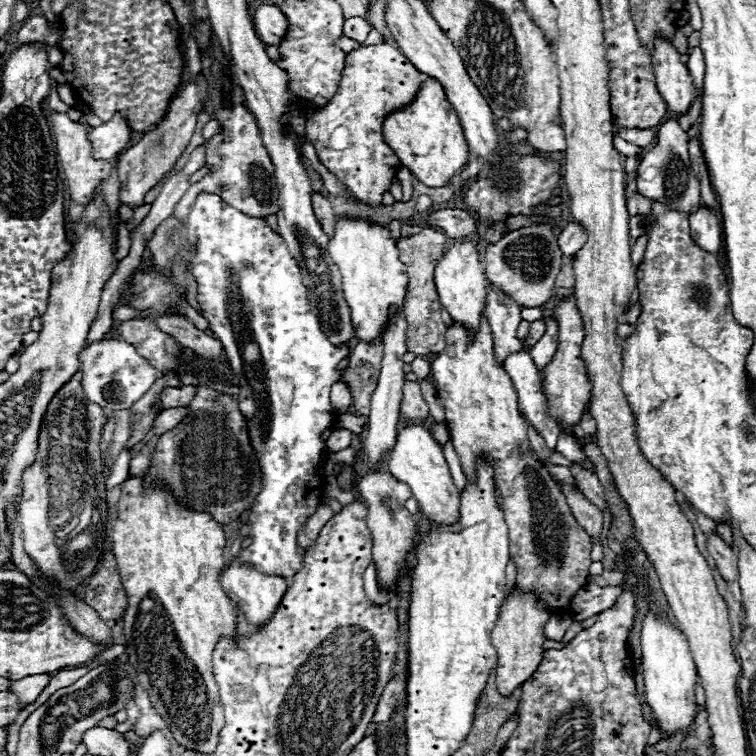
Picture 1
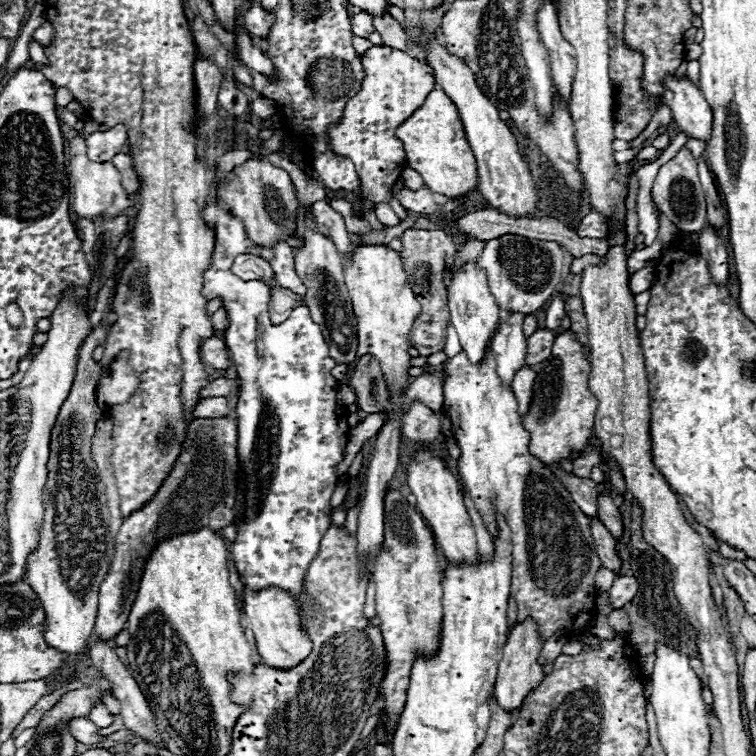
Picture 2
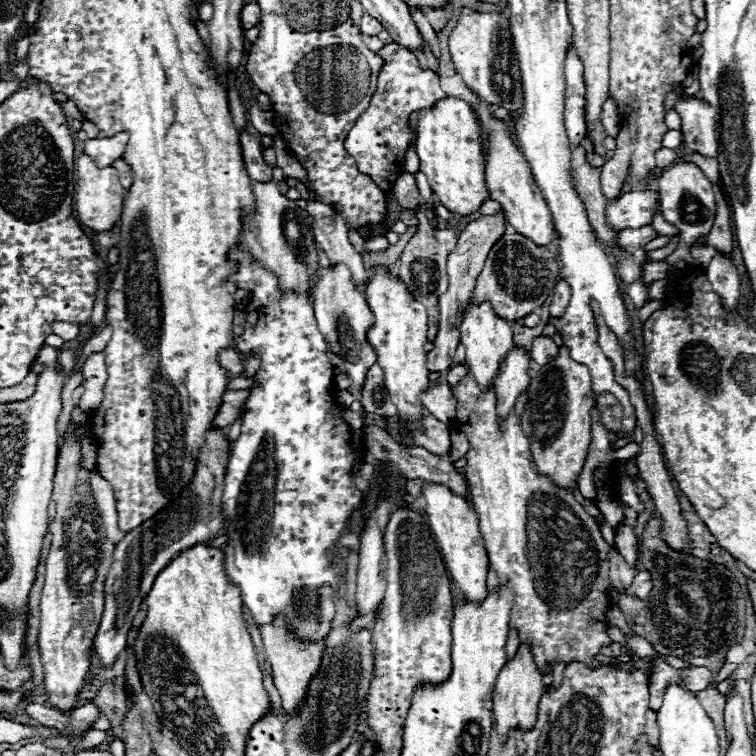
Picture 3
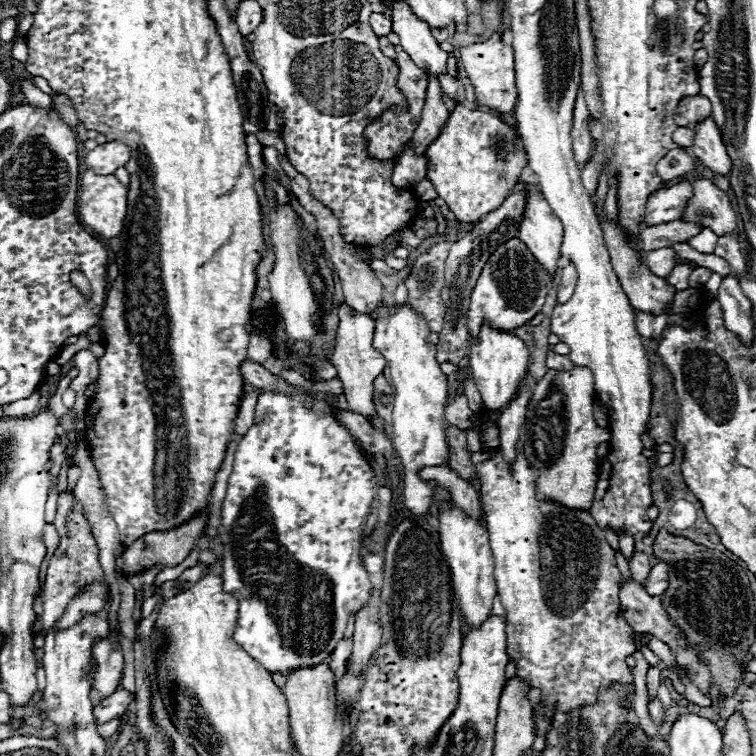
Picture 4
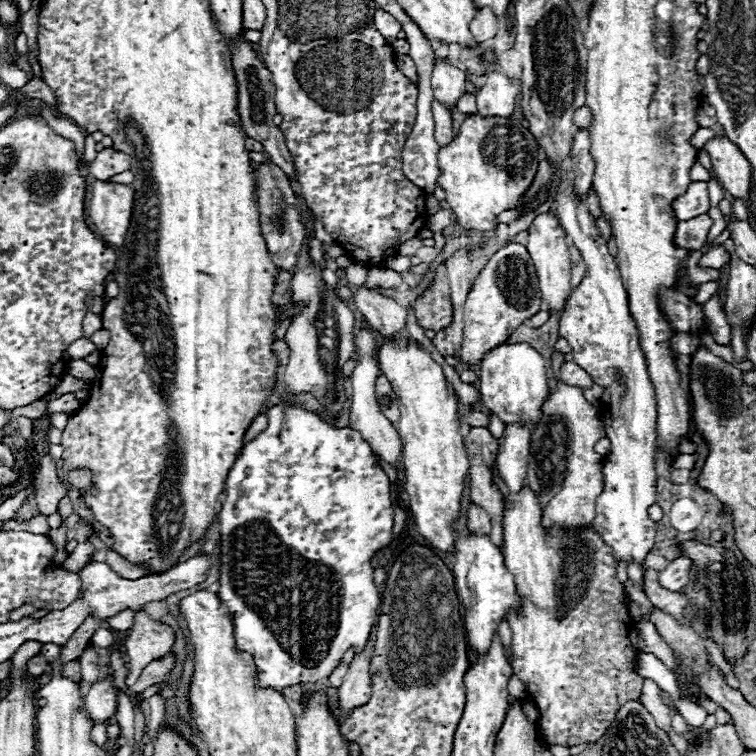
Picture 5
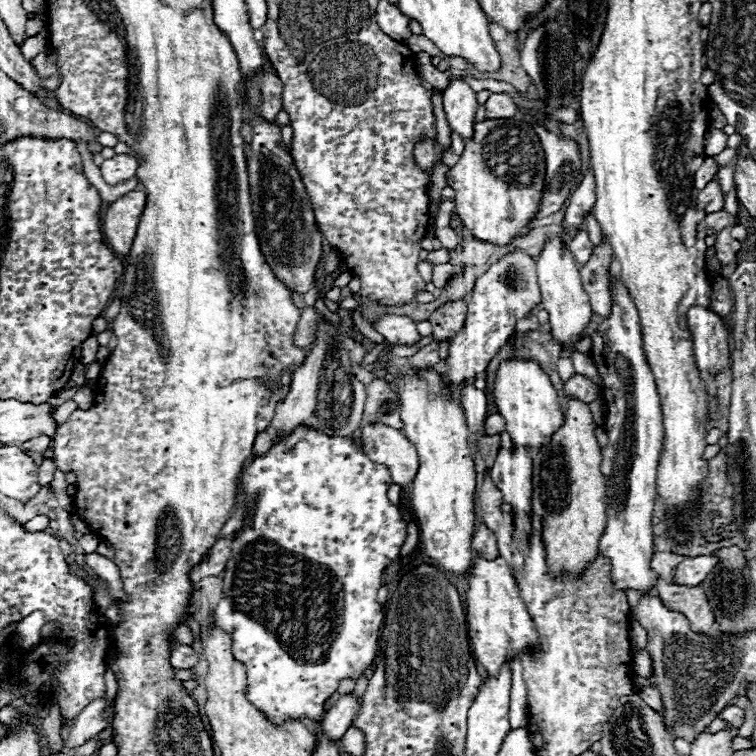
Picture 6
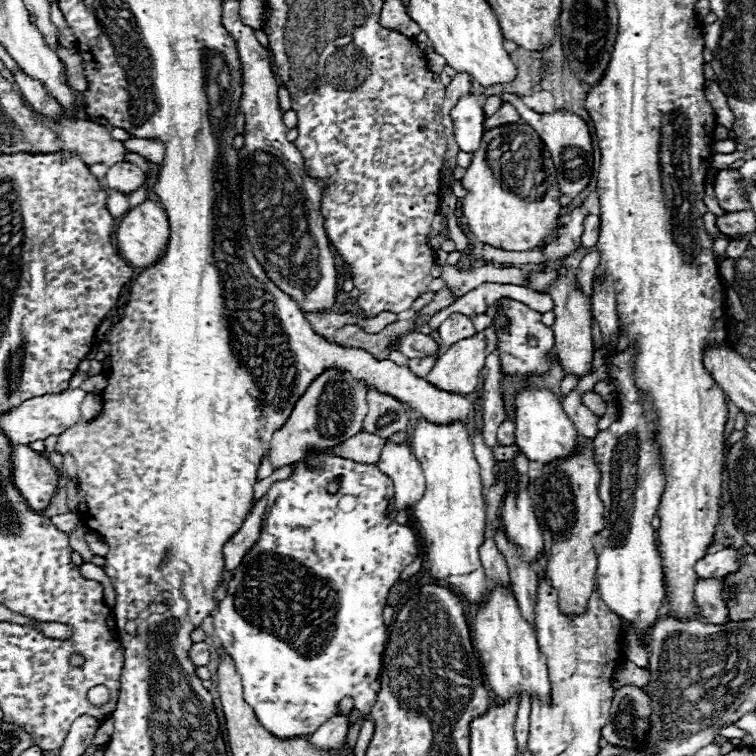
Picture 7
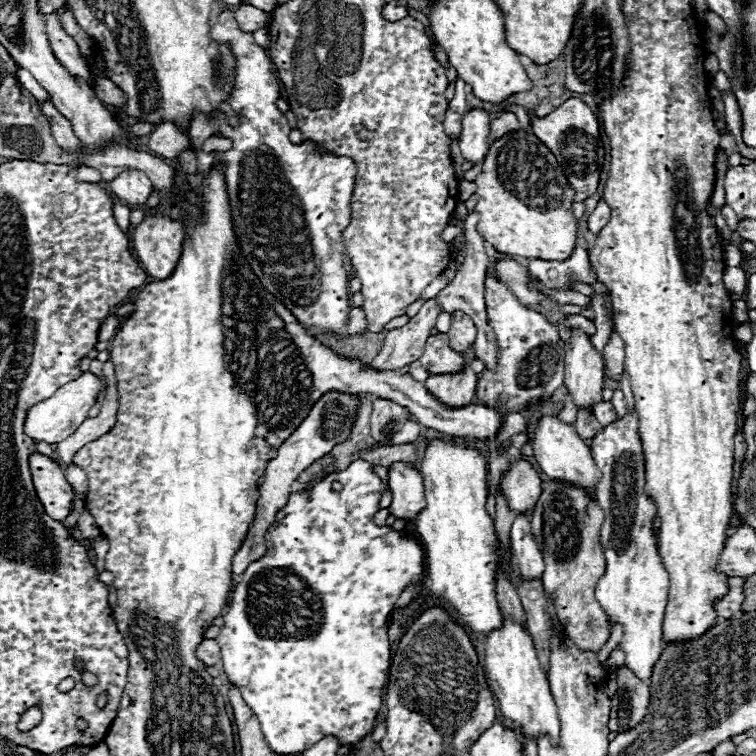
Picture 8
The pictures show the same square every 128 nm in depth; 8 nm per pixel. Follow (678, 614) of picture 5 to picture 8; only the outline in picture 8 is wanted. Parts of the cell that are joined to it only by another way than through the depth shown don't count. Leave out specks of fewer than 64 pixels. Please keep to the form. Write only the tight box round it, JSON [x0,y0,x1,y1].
[716,578,744,620]

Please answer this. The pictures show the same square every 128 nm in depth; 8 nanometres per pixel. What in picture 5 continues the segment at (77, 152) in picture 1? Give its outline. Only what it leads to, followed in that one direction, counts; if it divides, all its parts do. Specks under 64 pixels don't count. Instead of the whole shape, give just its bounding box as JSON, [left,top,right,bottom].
[86,182,134,246]

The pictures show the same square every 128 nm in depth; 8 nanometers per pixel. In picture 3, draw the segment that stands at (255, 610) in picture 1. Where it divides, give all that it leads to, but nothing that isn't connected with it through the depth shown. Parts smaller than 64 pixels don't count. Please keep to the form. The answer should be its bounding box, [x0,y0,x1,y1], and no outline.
[262,616,322,714]

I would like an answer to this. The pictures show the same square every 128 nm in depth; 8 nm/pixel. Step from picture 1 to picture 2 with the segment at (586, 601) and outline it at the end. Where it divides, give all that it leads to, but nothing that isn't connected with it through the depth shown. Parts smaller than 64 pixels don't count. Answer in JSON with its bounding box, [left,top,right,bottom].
[608,576,638,608]

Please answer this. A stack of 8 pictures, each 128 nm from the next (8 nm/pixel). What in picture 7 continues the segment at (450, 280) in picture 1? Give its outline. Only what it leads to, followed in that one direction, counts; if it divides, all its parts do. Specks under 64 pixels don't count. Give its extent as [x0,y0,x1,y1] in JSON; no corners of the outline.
[516,388,578,464]

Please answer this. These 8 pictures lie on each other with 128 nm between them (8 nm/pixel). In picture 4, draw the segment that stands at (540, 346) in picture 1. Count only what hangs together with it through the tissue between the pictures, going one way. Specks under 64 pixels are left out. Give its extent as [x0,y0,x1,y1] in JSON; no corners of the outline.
[558,262,576,304]

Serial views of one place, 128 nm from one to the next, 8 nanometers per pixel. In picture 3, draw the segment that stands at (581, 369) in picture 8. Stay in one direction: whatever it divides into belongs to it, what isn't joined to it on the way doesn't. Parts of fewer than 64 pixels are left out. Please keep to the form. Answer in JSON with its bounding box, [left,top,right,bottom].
[474,98,554,248]

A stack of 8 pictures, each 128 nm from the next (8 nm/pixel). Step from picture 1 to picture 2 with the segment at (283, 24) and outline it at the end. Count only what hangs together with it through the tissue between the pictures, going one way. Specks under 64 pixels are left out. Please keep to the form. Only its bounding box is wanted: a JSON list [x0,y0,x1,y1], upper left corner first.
[244,6,274,38]

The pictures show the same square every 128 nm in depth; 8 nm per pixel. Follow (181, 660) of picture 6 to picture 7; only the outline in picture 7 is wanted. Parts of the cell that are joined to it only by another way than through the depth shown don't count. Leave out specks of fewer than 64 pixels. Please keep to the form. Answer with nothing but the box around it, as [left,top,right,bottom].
[190,642,210,666]

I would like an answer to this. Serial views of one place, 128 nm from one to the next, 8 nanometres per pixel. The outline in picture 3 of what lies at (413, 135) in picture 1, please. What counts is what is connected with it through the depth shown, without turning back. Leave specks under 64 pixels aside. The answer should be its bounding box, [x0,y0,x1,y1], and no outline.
[412,98,490,216]

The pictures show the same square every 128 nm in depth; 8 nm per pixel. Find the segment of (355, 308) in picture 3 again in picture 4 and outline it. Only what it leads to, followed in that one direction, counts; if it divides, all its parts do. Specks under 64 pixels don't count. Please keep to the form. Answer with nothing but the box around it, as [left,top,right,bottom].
[332,306,386,418]

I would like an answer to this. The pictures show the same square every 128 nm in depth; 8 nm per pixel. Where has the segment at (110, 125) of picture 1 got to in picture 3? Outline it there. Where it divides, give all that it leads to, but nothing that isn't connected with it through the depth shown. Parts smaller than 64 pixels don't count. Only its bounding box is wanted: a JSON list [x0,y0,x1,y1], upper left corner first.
[82,132,128,168]

